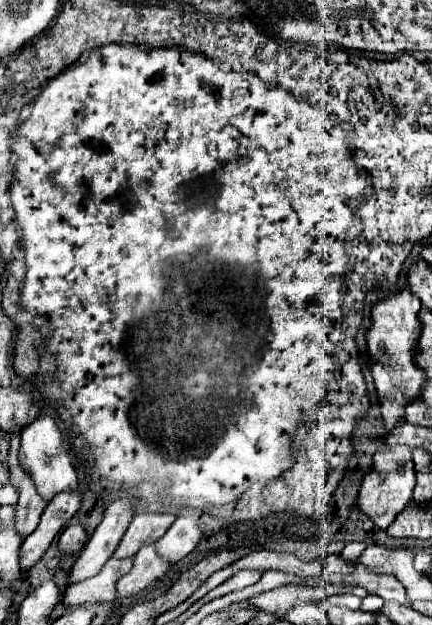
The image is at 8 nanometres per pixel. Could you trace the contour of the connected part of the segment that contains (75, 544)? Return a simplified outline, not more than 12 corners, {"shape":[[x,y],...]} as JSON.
{"shape":[[71,522],[59,536],[59,550],[77,554],[87,542],[79,522]]}

